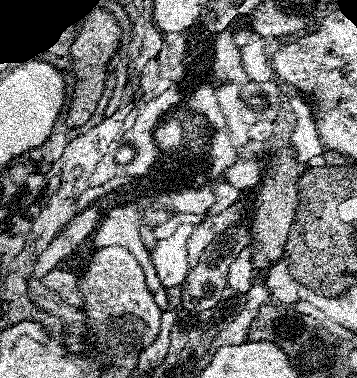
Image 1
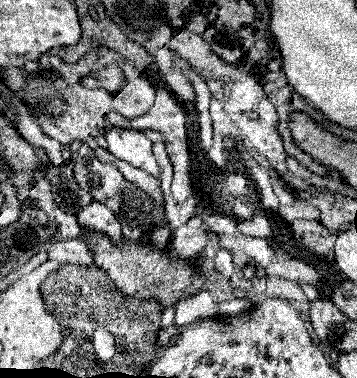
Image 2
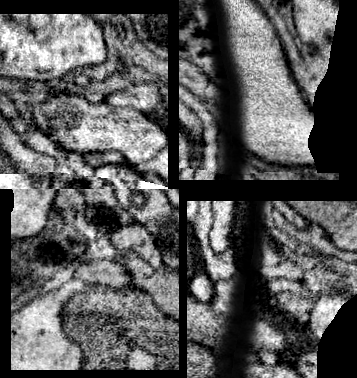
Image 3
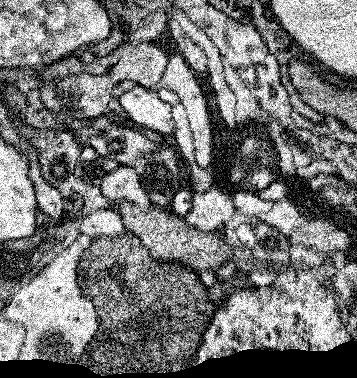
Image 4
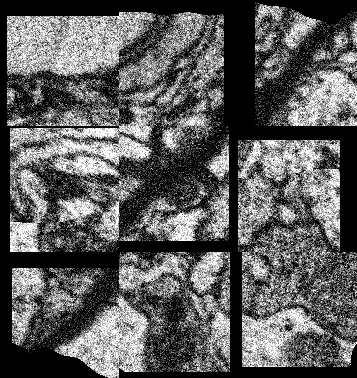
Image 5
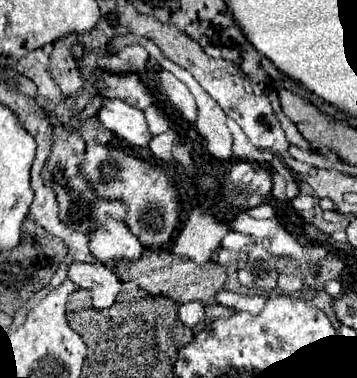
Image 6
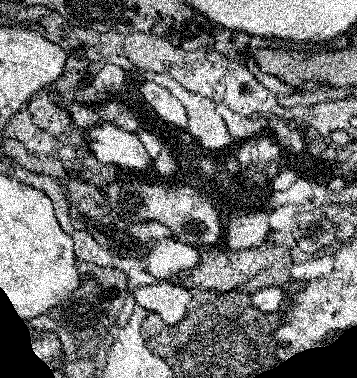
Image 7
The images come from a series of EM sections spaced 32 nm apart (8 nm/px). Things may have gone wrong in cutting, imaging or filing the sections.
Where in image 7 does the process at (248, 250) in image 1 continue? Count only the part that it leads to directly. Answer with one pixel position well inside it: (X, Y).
(168, 259)

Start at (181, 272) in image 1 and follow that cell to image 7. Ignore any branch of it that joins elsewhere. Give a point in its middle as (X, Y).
(109, 143)

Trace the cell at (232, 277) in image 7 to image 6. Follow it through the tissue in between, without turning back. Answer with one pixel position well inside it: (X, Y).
(158, 273)

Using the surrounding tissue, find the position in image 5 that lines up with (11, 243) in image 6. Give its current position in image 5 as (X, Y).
(145, 322)

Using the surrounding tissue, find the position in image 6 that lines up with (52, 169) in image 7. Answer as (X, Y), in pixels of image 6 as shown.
(54, 120)

